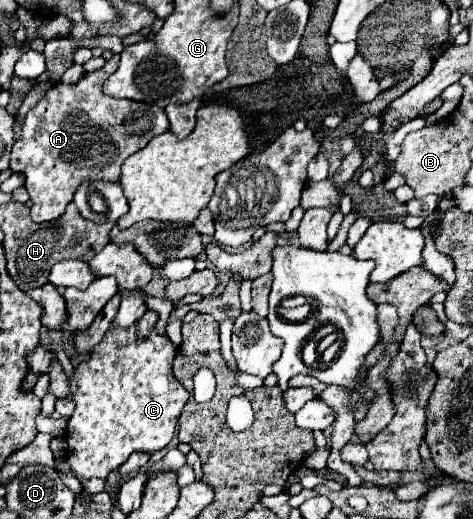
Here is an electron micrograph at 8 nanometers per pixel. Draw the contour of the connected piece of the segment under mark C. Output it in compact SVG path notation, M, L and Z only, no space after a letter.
M137 322L129 328L113 326L107 330L103 340L91 350L89 360L81 362L73 368L73 374L67 376L61 368L61 362L55 358L49 364L49 380L51 380L51 392L57 398L69 398L75 402L75 412L69 418L69 426L65 432L67 440L67 460L71 468L83 476L83 478L107 478L111 470L117 470L133 452L157 452L165 448L173 434L177 420L181 416L181 410L191 396L183 384L173 376L173 358L177 354L177 346L169 340L167 334L157 334L155 328L141 338L137 336Z

